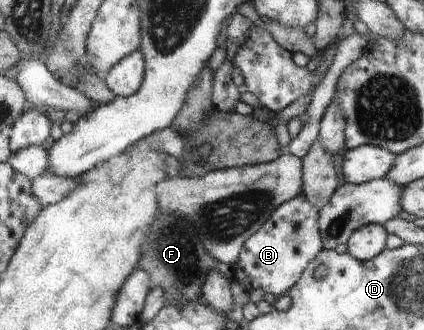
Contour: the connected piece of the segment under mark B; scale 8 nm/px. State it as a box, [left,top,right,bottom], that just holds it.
[232,193,323,296]

